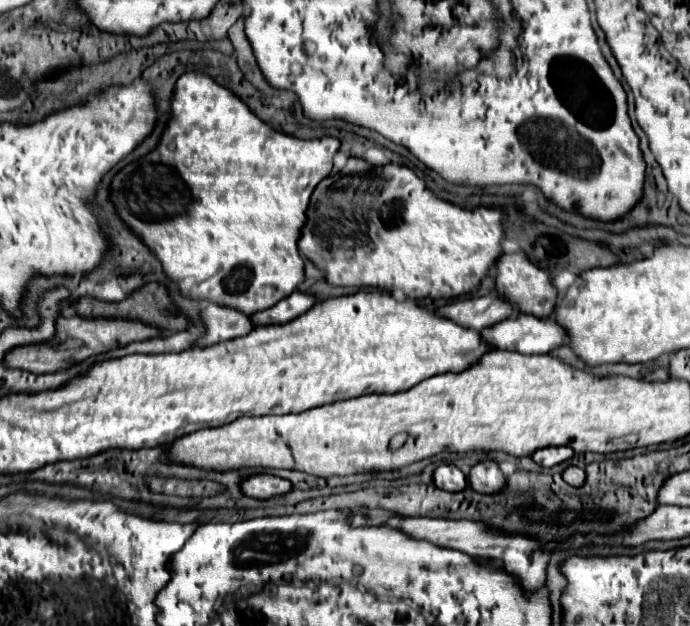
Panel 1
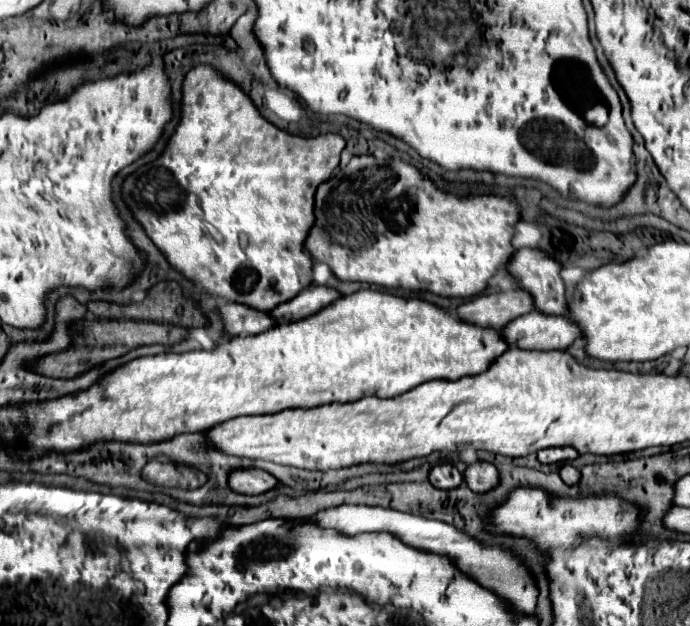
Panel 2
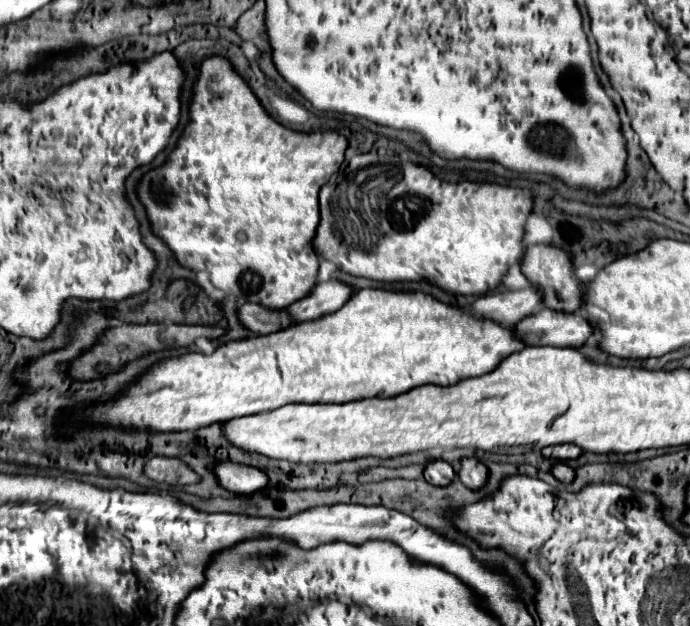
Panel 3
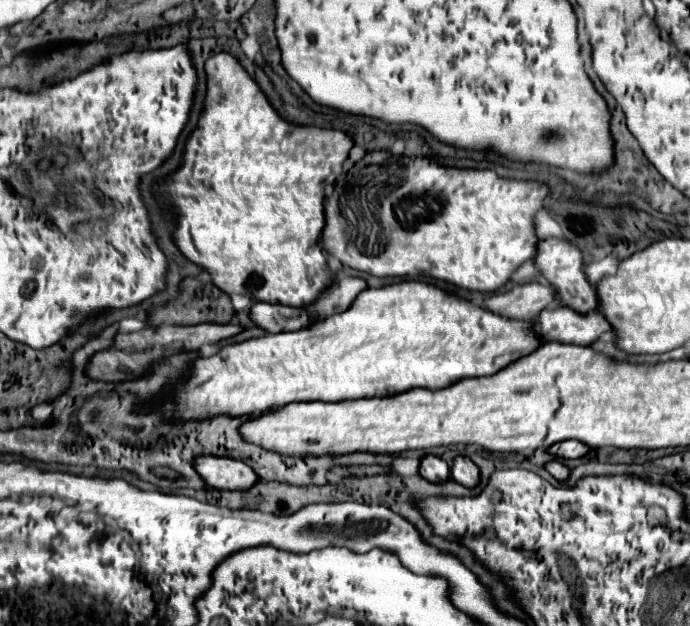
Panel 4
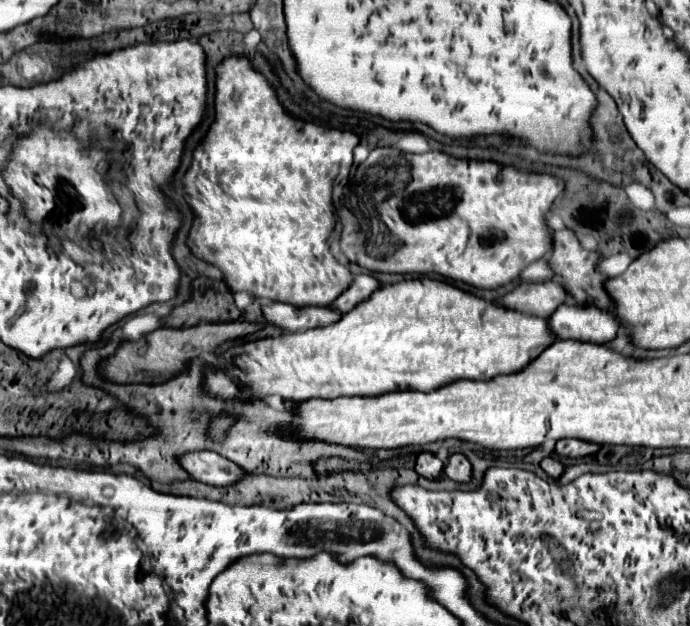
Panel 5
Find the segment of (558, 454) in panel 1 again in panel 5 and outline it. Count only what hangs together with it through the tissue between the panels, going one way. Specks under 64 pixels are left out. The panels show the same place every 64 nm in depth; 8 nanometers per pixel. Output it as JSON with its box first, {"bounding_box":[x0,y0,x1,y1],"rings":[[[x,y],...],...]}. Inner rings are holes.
{"bounding_box":[556,440,600,458],"rings":[[[560,440],[556,444],[556,454],[568,456],[568,458],[582,458],[588,454],[594,454],[600,450],[600,444],[594,442],[584,442],[584,440]]]}

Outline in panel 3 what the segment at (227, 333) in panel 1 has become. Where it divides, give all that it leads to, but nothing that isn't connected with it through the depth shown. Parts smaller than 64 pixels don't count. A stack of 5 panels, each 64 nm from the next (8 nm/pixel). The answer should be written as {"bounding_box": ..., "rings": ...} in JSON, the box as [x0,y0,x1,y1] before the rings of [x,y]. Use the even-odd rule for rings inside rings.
{"bounding_box":[238,304,294,334],"rings":[[[244,304],[238,310],[238,316],[246,328],[250,328],[254,334],[268,334],[278,332],[292,326],[294,320],[290,312],[286,310],[272,310],[260,304]]]}

